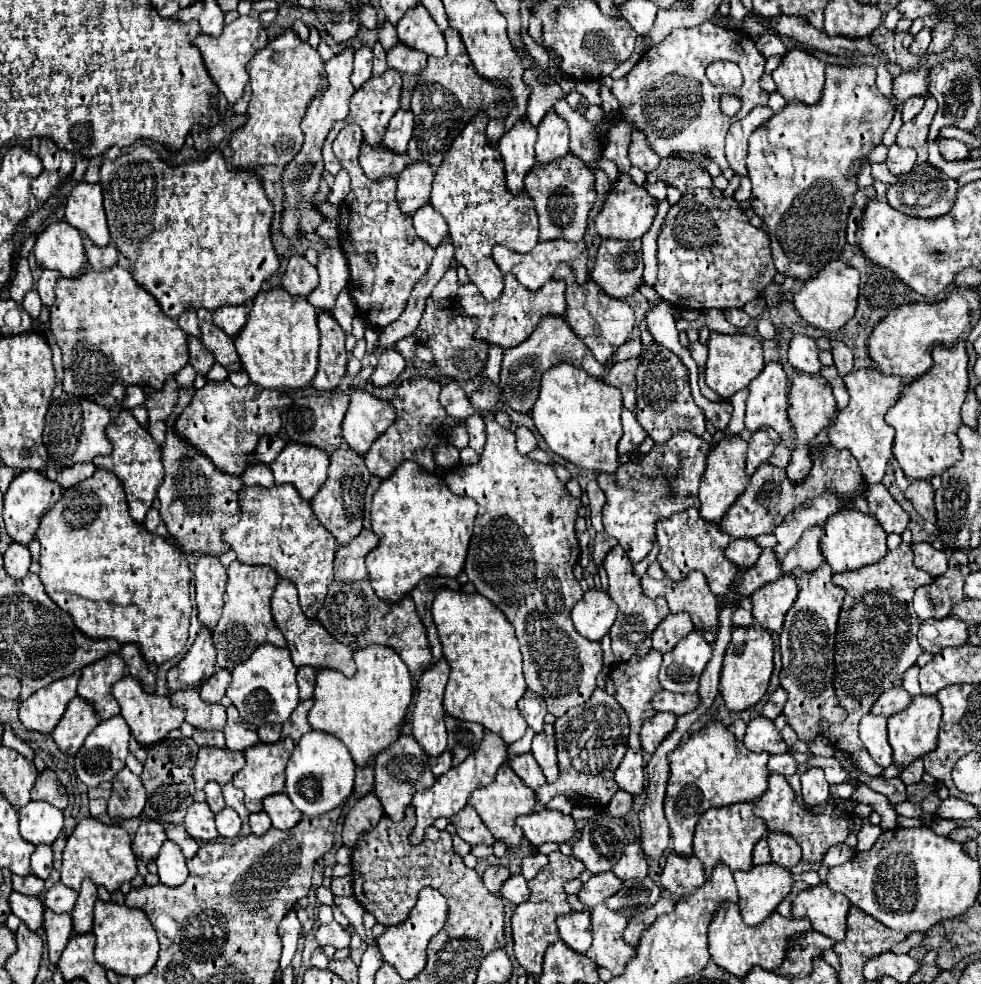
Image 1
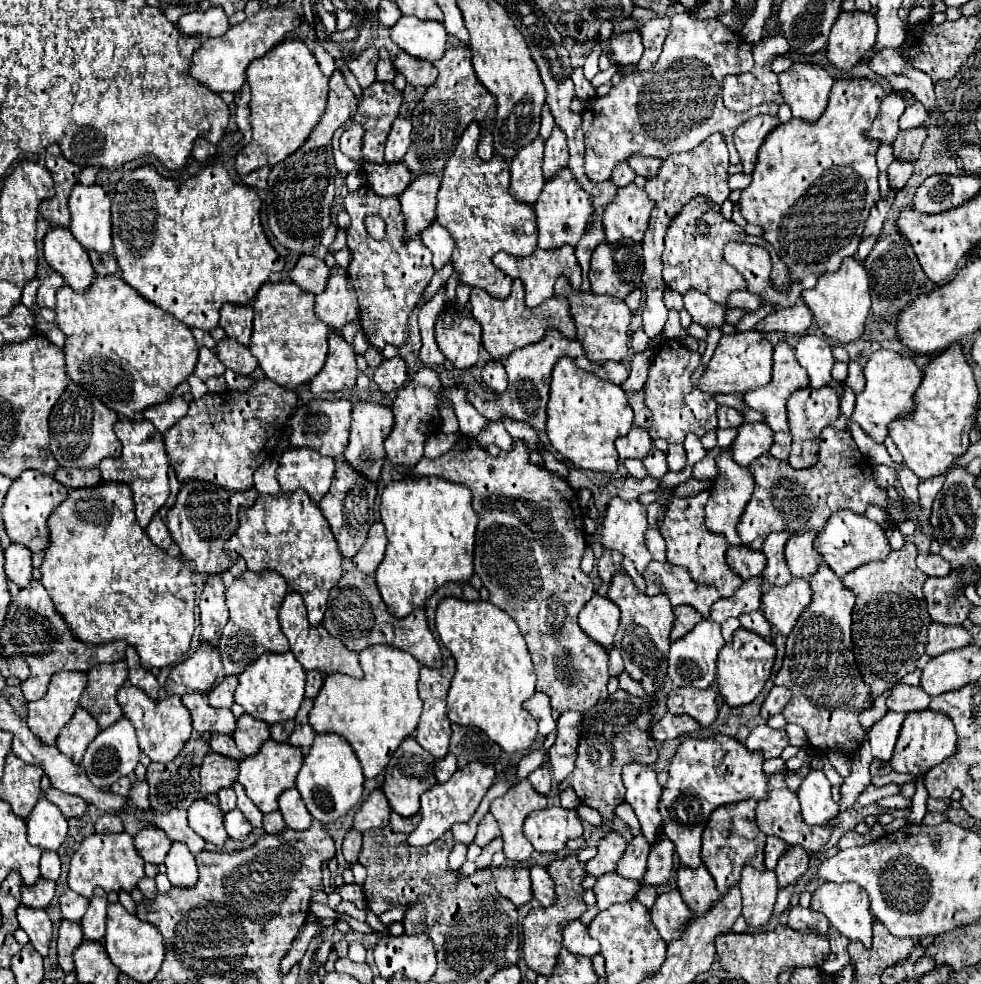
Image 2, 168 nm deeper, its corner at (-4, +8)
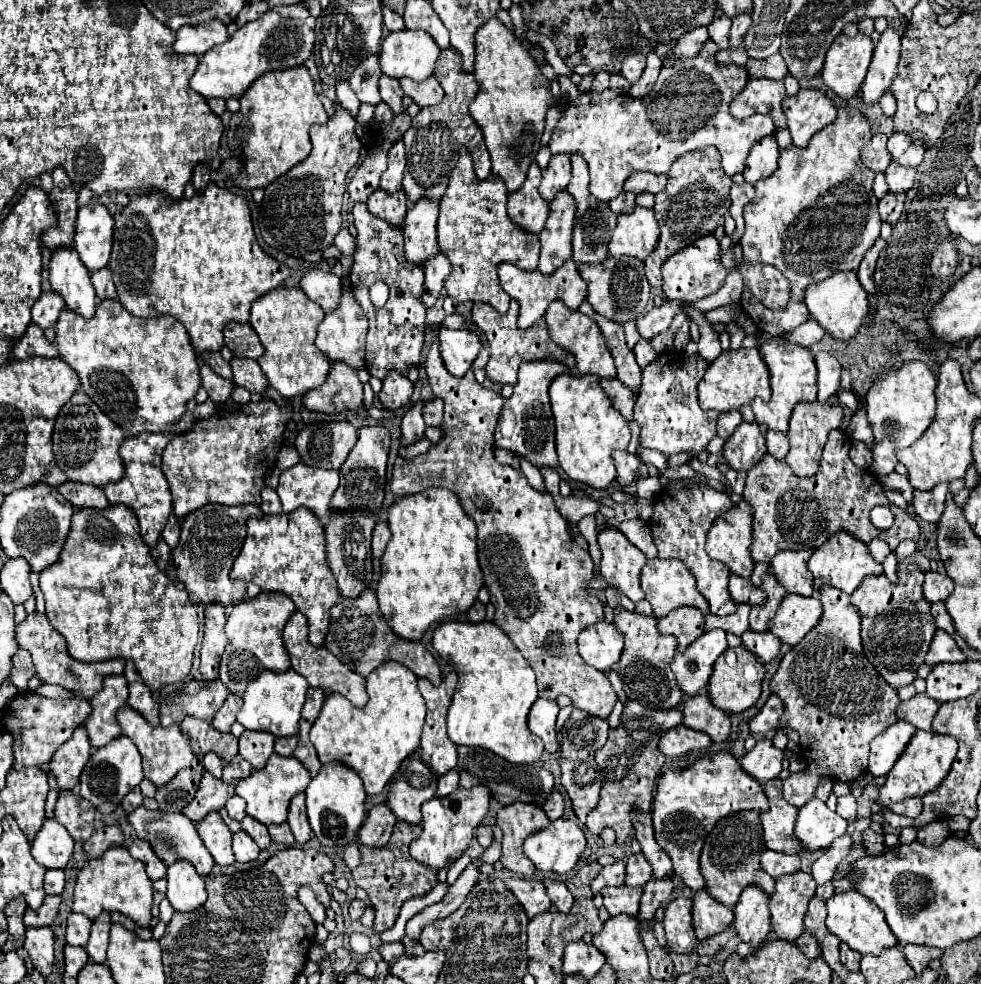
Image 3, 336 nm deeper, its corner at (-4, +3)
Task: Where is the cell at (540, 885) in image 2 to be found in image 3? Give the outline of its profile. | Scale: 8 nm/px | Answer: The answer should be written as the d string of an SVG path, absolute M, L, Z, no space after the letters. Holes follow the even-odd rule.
M544 880L544 888L546 888L546 894L552 900L552 906L556 906L556 910L568 912L572 908L574 898L572 898L572 894L566 888L564 882L560 882L560 880Z

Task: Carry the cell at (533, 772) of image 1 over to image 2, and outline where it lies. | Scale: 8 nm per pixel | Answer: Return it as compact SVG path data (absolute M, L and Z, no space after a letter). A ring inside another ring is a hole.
M538 767L536 771L530 773L528 779L530 779L532 787L534 787L540 795L546 795L546 797L548 797L550 787L552 787L552 773L550 773L550 769L546 769L546 767Z

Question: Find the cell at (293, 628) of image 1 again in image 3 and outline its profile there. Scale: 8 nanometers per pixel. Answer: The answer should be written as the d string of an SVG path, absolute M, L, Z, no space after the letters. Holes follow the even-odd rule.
M294 612L290 616L290 620L284 626L284 646L290 654L292 660L292 668L302 674L310 686L314 688L322 688L324 692L338 692L344 694L354 706L364 706L368 702L368 694L366 694L366 678L356 674L354 670L350 670L346 664L342 664L338 658L334 658L334 654L330 650L326 650L326 646L314 646L308 640L308 624L306 624L306 616L302 612Z

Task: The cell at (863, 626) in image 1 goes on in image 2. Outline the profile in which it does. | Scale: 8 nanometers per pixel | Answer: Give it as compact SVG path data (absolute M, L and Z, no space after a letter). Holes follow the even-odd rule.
M906 543L900 551L892 551L886 561L866 563L842 581L856 595L852 639L858 669L872 687L872 697L878 697L888 685L900 683L906 673L914 671L916 661L924 655L926 633L932 623L922 595L926 575L916 567L916 547Z

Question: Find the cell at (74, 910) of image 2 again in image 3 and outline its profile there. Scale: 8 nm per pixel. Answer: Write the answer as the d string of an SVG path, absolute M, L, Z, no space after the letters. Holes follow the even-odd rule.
M70 912L66 926L66 942L72 946L86 946L90 936L90 918L80 912Z

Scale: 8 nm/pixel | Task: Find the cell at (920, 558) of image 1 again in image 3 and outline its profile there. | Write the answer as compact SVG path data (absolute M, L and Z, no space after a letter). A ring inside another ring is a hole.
M928 570L928 572L924 572L924 576L926 576L924 596L928 602L944 602L948 598L948 594L954 590L954 584L948 574Z

